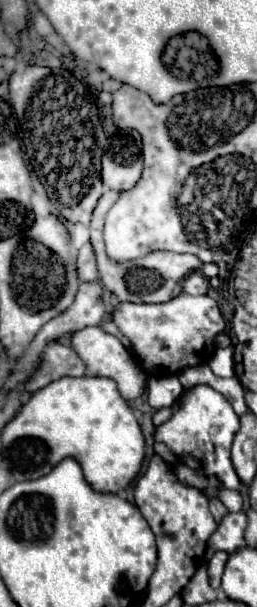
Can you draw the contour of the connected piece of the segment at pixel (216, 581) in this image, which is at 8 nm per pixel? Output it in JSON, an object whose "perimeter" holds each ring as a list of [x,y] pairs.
{"perimeter":[[[216,552],[212,558],[210,558],[210,564],[208,564],[208,576],[210,576],[210,586],[212,588],[220,588],[220,578],[222,578],[222,572],[224,572],[224,566],[228,562],[228,554],[226,552]]]}

